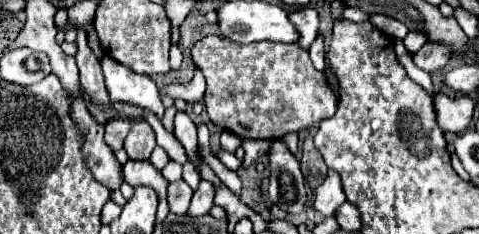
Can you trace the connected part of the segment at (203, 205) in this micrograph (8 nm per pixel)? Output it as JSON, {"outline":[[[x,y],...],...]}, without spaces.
{"outline":[[[201,181],[199,189],[193,193],[191,199],[191,207],[189,207],[189,215],[191,217],[199,217],[209,213],[209,209],[213,207],[213,185],[209,181]]]}

